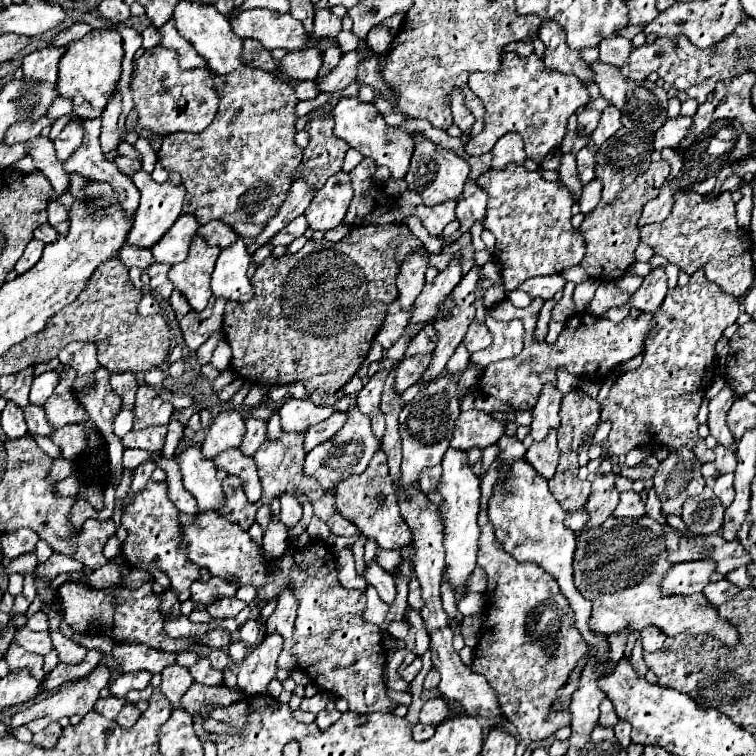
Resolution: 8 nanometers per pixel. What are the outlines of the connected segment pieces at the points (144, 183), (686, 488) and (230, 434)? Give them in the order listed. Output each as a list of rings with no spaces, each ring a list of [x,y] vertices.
[[[144,170],[132,174],[132,182],[140,190],[140,206],[136,210],[134,224],[132,224],[132,230],[128,234],[126,244],[128,246],[140,246],[140,248],[152,248],[170,230],[170,226],[176,222],[176,218],[182,214],[186,190],[184,190],[184,186],[172,186],[170,182],[158,184]]]
[[[682,448],[670,454],[654,474],[654,492],[662,502],[662,516],[680,516],[684,500],[704,490],[704,478],[700,474],[702,462],[688,450]]]
[[[228,408],[222,414],[218,414],[212,422],[212,426],[206,432],[206,438],[202,442],[202,454],[208,460],[214,460],[222,450],[230,446],[238,446],[242,442],[246,428],[244,418],[238,410]]]

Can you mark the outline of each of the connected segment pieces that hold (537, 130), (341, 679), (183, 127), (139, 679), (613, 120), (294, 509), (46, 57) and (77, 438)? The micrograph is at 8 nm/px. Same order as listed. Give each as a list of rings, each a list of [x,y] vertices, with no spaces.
[[[506,52],[502,56],[500,72],[472,72],[468,76],[468,88],[486,108],[484,130],[466,144],[466,152],[470,156],[490,152],[498,138],[502,138],[506,132],[518,132],[524,140],[528,158],[540,162],[548,152],[562,144],[562,138],[568,132],[566,120],[590,100],[586,86],[576,76],[546,70],[538,54],[520,58],[516,52]]]
[[[202,512],[194,524],[182,528],[188,544],[188,558],[208,568],[212,576],[230,580],[238,588],[252,584],[256,598],[264,602],[278,600],[284,586],[292,586],[298,600],[298,616],[294,626],[296,658],[310,680],[348,702],[350,712],[390,712],[396,702],[388,700],[384,684],[386,656],[380,644],[380,628],[364,620],[366,596],[360,590],[348,590],[338,582],[332,550],[322,542],[310,542],[308,548],[298,548],[292,540],[278,560],[266,560],[264,550],[240,530],[236,524],[222,520],[220,514]]]
[[[162,46],[146,50],[136,60],[130,82],[130,92],[134,98],[134,110],[138,112],[138,122],[134,128],[124,124],[124,132],[128,134],[136,128],[146,128],[158,136],[174,132],[202,132],[214,120],[220,104],[212,80],[214,74],[208,68],[192,68],[192,70],[180,68],[174,50]]]
[[[124,672],[110,682],[110,694],[116,698],[124,698],[130,690],[146,688],[150,684],[150,678],[150,672]]]
[[[608,106],[606,110],[602,110],[602,118],[600,118],[600,122],[598,122],[598,126],[596,126],[596,130],[592,132],[592,142],[596,144],[596,146],[600,146],[602,142],[606,142],[618,128],[620,128],[622,124],[620,124],[620,112],[618,112],[618,108],[612,108],[612,106]]]
[[[280,496],[280,516],[278,520],[288,528],[292,530],[298,522],[300,522],[300,516],[302,516],[302,506],[298,504],[298,500],[294,496]]]
[[[46,46],[28,54],[22,62],[24,78],[34,80],[34,82],[48,82],[54,86],[58,78],[58,60],[64,54],[64,50],[66,48]]]
[[[68,424],[64,428],[58,428],[50,436],[56,446],[60,446],[62,456],[68,460],[74,460],[80,456],[88,444],[86,444],[86,434],[84,434],[84,424]]]

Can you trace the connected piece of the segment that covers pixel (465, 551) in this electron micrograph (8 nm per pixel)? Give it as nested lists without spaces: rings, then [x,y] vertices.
[[[448,448],[442,458],[442,468],[444,468],[444,474],[440,482],[440,496],[444,498],[444,502],[440,506],[440,514],[444,518],[446,578],[454,588],[462,586],[466,592],[466,580],[470,572],[476,568],[476,550],[478,550],[478,536],[480,536],[480,528],[476,524],[478,502],[480,502],[480,478],[472,472],[468,464],[468,456],[462,450]]]

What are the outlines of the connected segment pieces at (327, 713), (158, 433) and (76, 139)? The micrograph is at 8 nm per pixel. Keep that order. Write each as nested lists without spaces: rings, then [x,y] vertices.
[[[322,710],[322,712],[318,712],[318,716],[316,716],[316,726],[320,728],[320,730],[328,730],[338,718],[340,718],[342,714],[338,712],[338,710]]]
[[[154,426],[144,430],[130,430],[121,442],[125,449],[144,449],[152,452],[160,452],[166,438],[166,426]]]
[[[72,118],[64,130],[60,132],[60,136],[54,140],[54,148],[56,148],[56,156],[60,162],[66,162],[76,148],[80,148],[84,138],[84,120],[80,118]]]

